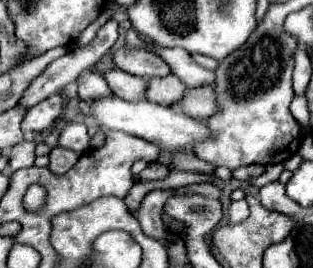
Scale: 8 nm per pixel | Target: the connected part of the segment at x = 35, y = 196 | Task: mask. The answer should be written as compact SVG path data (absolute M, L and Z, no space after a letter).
M31 185L24 196L24 206L30 212L37 212L45 204L45 198L46 191L42 186Z

